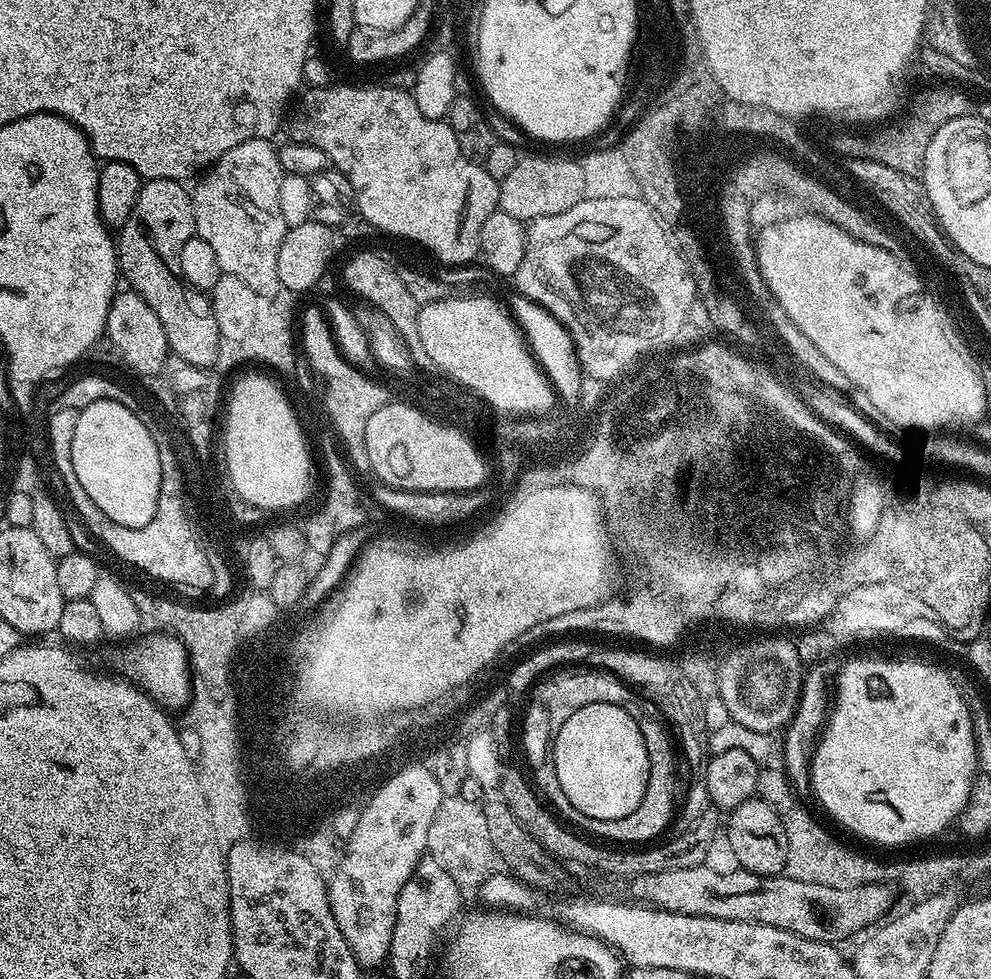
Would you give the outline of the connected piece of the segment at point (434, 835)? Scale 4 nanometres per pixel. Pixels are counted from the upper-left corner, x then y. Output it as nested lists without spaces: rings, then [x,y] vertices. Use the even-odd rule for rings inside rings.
[[[444,799],[439,806],[427,834],[427,853],[454,879],[462,894],[477,895],[480,885],[500,866],[490,834],[487,834],[483,807],[477,801]]]

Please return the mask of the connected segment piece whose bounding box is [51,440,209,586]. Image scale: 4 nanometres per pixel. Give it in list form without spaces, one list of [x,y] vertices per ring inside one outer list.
[[[64,440],[54,442],[51,446],[56,452],[56,462],[68,470],[67,482],[69,491],[66,500],[72,508],[78,506],[80,511],[87,516],[88,524],[92,525],[95,539],[100,544],[104,543],[118,559],[156,580],[165,580],[169,586],[175,586],[177,582],[183,581],[187,584],[207,585],[209,583],[209,568],[207,560],[201,555],[200,548],[192,540],[192,532],[188,532],[188,520],[184,520],[184,512],[180,512],[180,478],[176,476],[176,460],[167,453],[165,448],[160,449],[160,465],[162,466],[162,482],[158,494],[158,506],[154,510],[154,518],[146,522],[141,528],[130,526],[118,526],[112,523],[94,502],[90,502],[90,494],[80,488],[78,478],[70,469],[74,466],[72,457],[72,444],[66,444]]]

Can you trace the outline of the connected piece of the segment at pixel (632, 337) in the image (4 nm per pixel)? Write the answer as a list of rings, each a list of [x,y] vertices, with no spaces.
[[[632,197],[624,198],[590,198],[589,200],[578,201],[570,210],[562,210],[562,214],[546,214],[542,218],[534,218],[527,221],[526,231],[526,254],[522,254],[522,262],[518,266],[514,277],[516,283],[515,291],[519,295],[532,300],[538,306],[542,306],[570,334],[570,338],[576,347],[576,357],[584,361],[584,367],[593,376],[608,377],[620,376],[625,370],[629,361],[634,358],[645,359],[650,357],[651,352],[664,350],[666,342],[672,342],[672,335],[680,327],[683,321],[684,312],[687,312],[688,302],[693,294],[697,293],[695,283],[689,280],[688,274],[679,257],[670,243],[664,239],[664,234],[660,228],[656,227],[656,222],[652,219],[651,213],[644,208],[643,204],[635,202]]]

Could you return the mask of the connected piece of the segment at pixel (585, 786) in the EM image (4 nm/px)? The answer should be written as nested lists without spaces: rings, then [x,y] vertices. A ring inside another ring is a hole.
[[[597,702],[594,705],[584,706],[581,709],[574,710],[556,735],[556,742],[552,745],[552,761],[558,774],[558,782],[562,782],[562,794],[571,802],[574,810],[586,814],[590,818],[598,819],[618,819],[637,810],[639,802],[642,801],[643,794],[646,792],[647,771],[650,770],[650,762],[647,761],[646,747],[642,738],[642,732],[639,729],[639,722],[635,715],[628,713],[629,709],[623,704],[611,704],[610,702]]]

